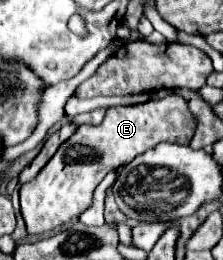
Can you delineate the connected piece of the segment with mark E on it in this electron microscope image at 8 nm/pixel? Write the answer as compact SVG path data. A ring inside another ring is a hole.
M165 96L161 100L149 100L129 108L107 108L107 114L99 126L79 126L77 132L59 146L39 176L21 184L21 214L27 234L39 236L41 232L49 232L79 218L79 214L91 206L97 184L111 168L129 164L135 156L165 140L187 144L193 138L193 132L195 118L187 108L187 100L181 96Z

